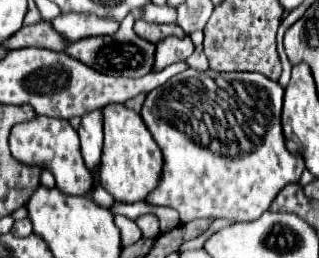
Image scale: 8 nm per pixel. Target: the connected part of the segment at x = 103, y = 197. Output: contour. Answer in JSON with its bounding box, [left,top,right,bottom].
[91,186,115,210]

